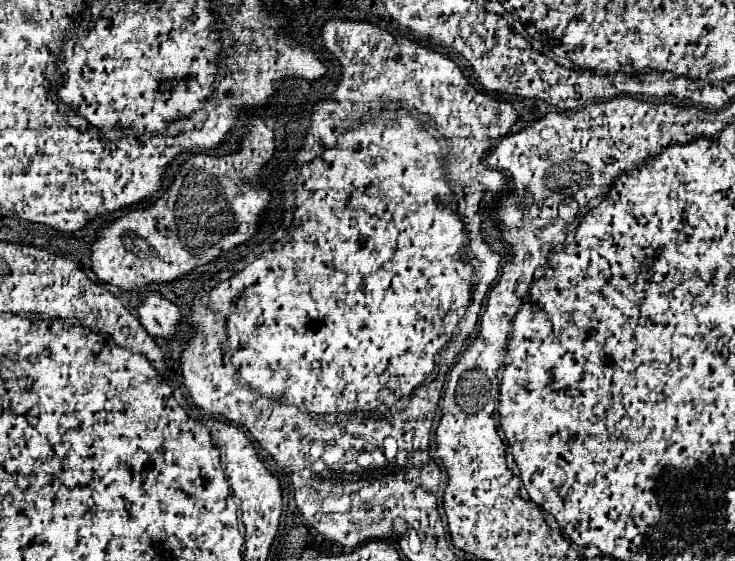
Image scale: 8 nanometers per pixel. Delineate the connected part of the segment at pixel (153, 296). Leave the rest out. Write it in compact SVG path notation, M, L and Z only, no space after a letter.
M145 293L139 307L139 321L151 333L151 337L173 339L181 313L177 305L165 301L159 293Z

